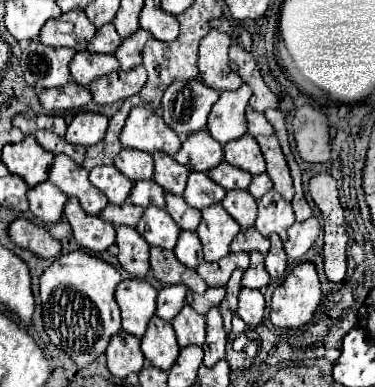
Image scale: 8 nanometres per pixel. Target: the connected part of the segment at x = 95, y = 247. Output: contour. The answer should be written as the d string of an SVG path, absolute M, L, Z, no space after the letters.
M69 199L65 203L63 213L73 229L73 237L79 243L79 247L91 253L101 253L115 243L115 227L111 223L101 221L99 217L87 215L77 199Z

